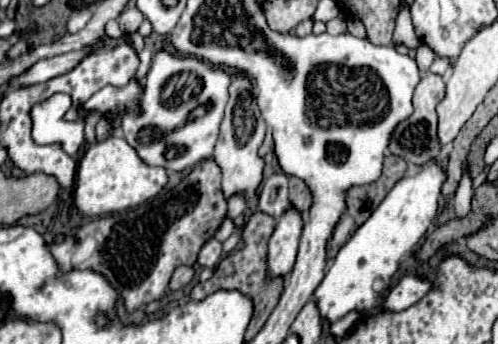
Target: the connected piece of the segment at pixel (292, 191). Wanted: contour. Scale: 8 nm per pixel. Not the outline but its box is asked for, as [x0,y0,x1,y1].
[289,177,311,213]

